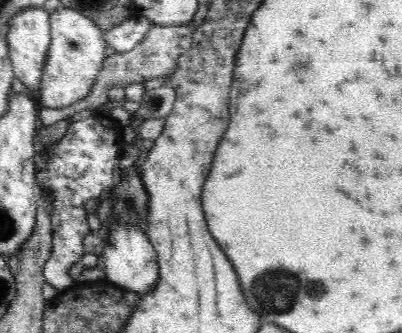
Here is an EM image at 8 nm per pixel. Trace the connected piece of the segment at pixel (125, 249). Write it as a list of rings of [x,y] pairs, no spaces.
[[[116,220],[109,221],[109,233],[99,266],[105,272],[106,278],[118,288],[132,291],[140,297],[150,293],[158,283],[160,268],[158,268],[158,255],[147,234],[142,232],[139,226]]]

